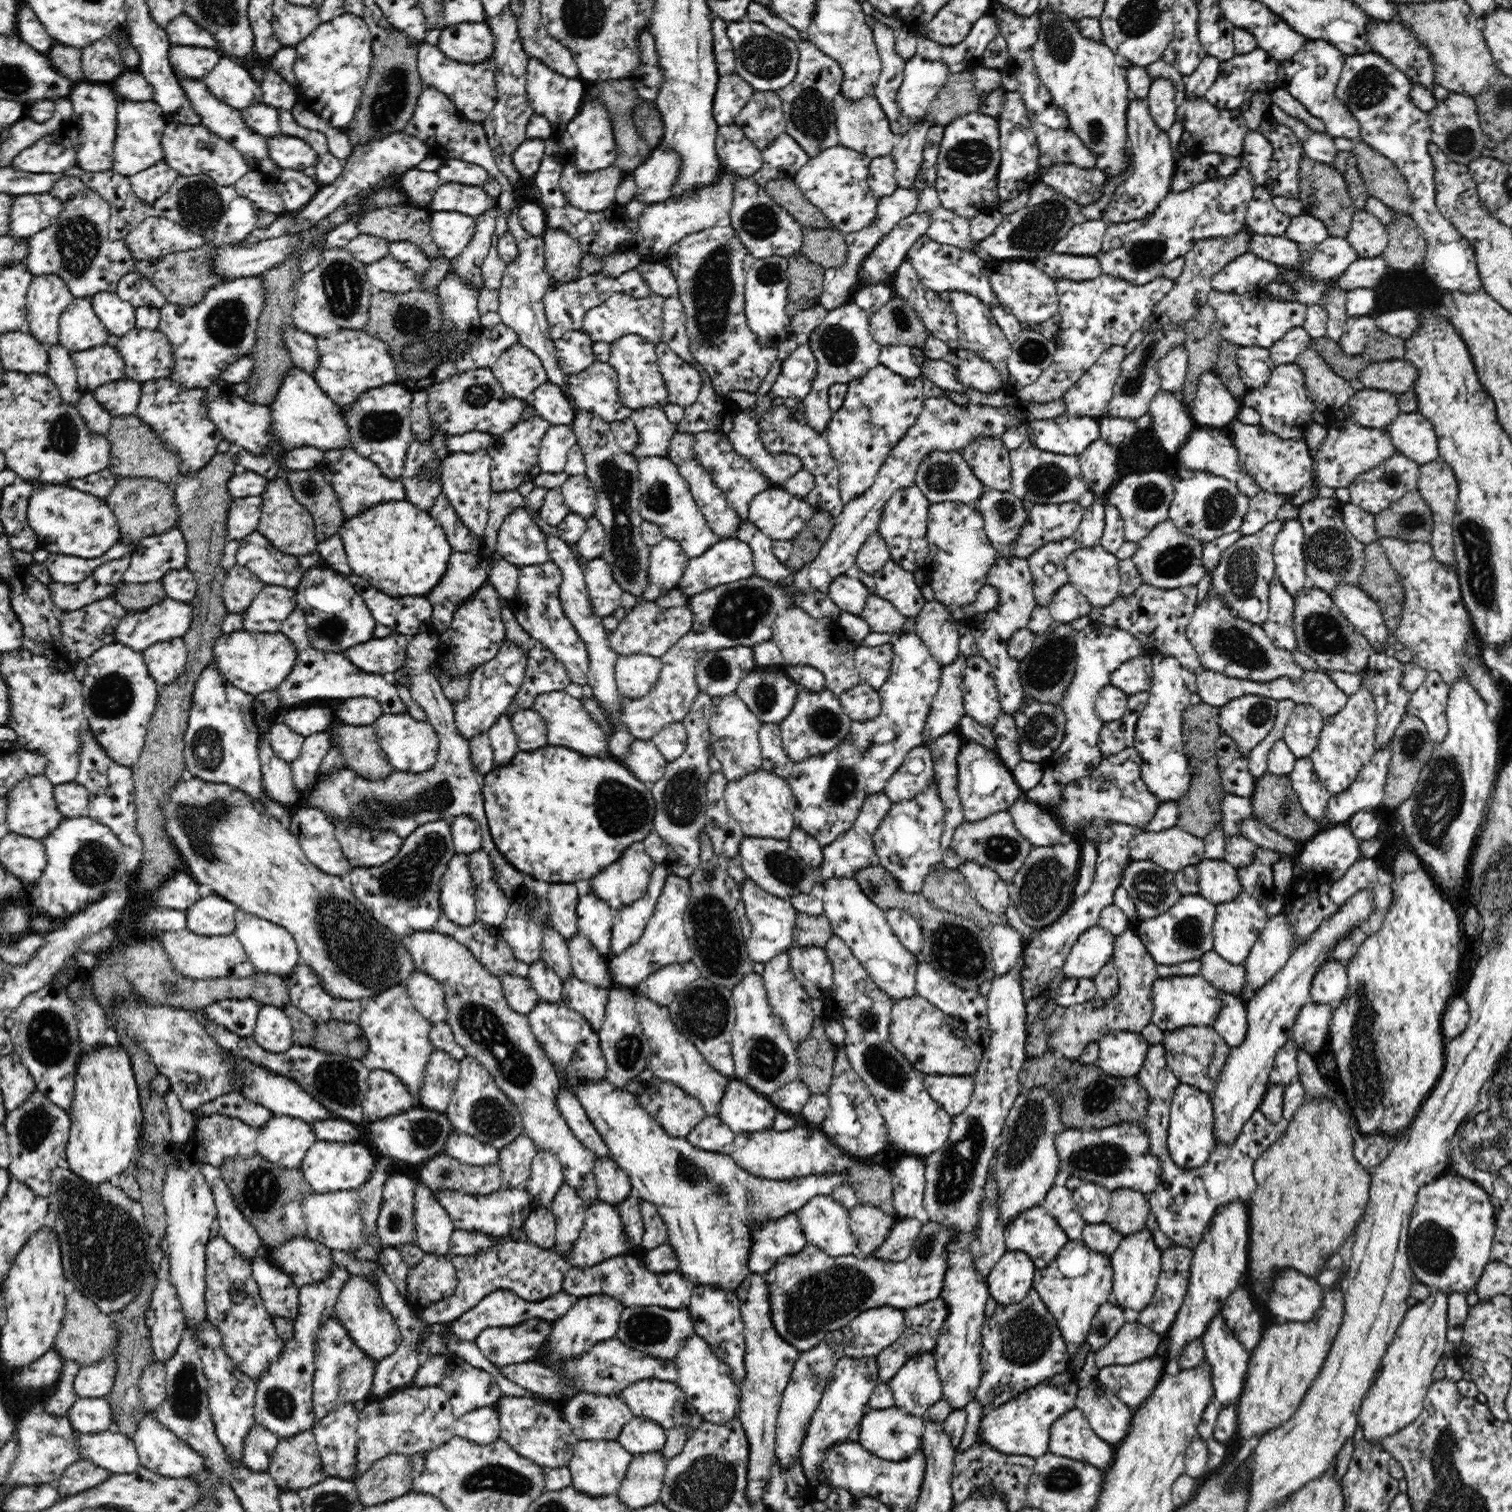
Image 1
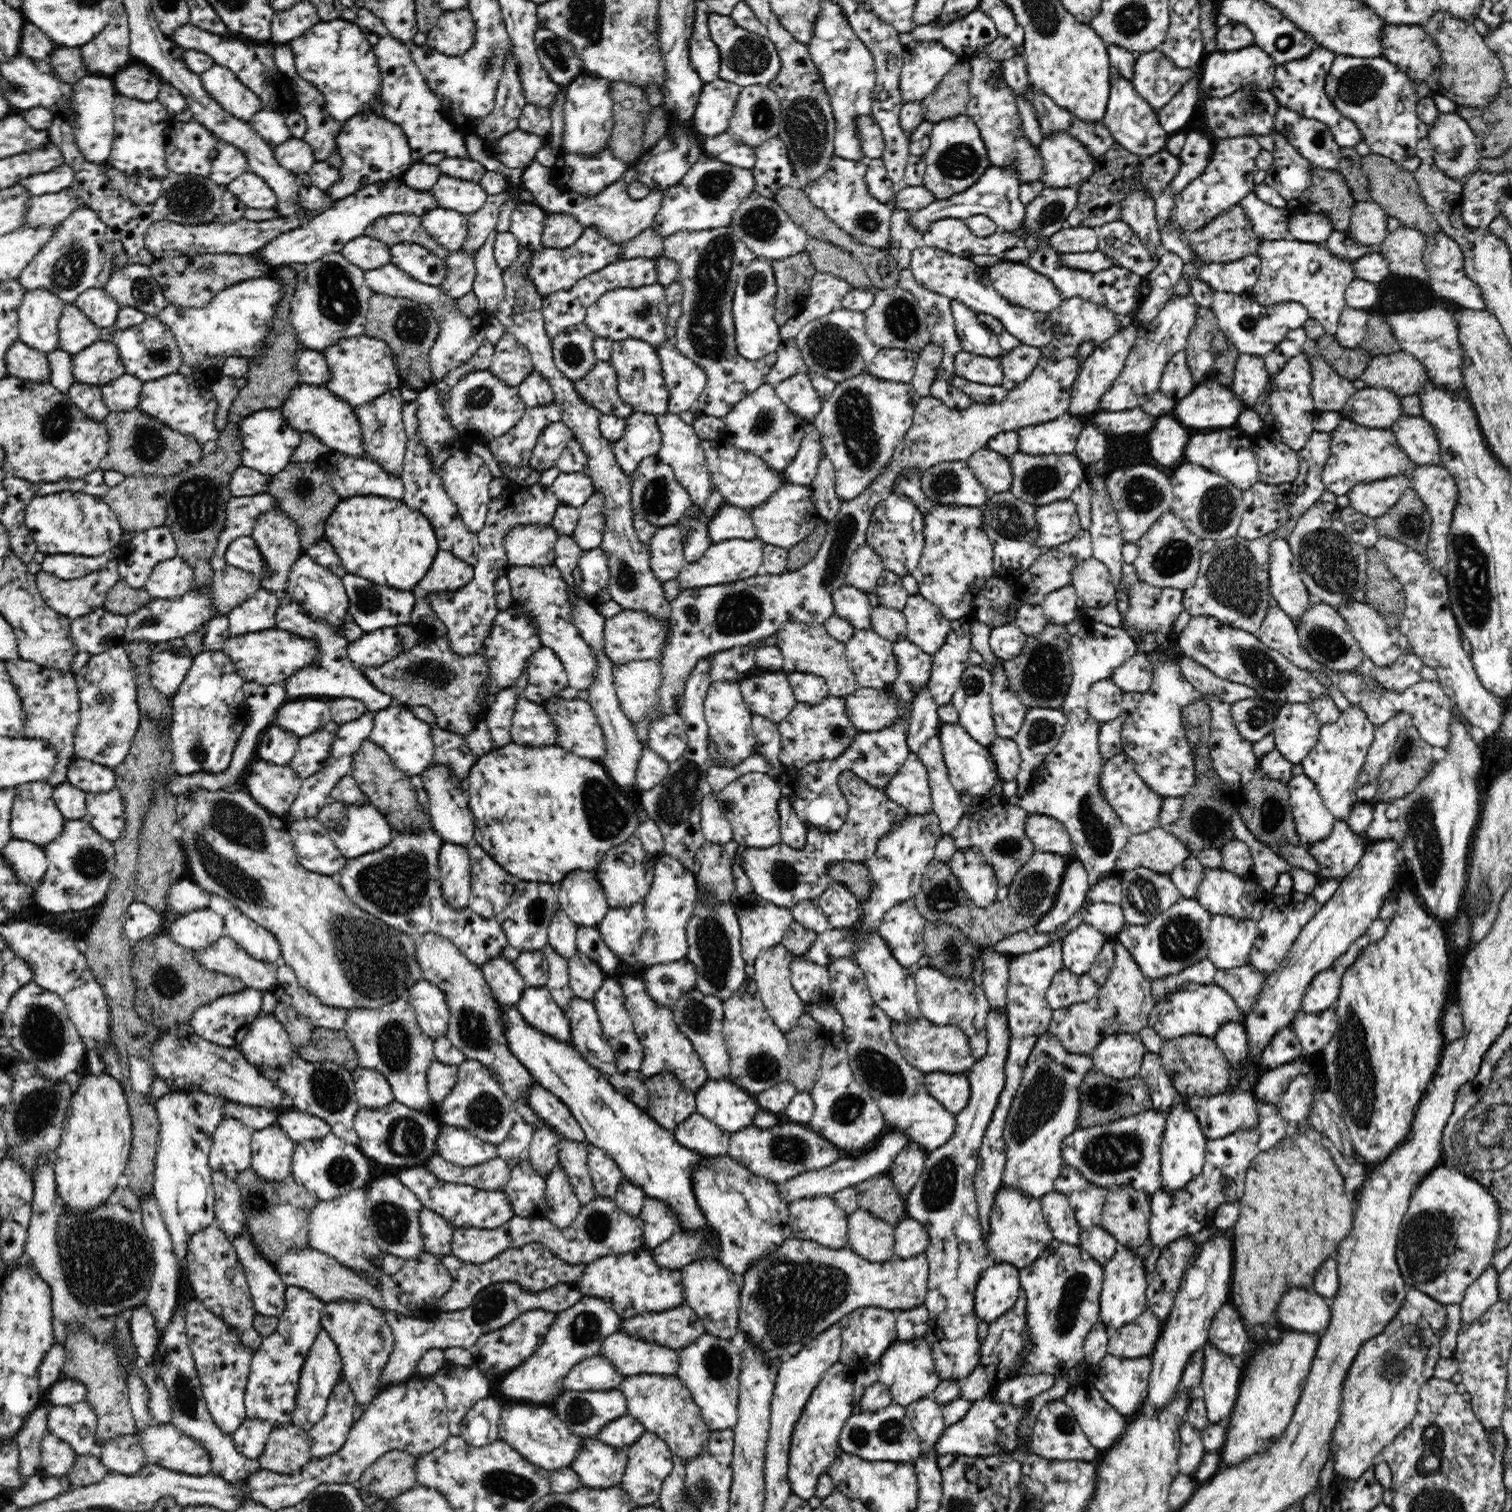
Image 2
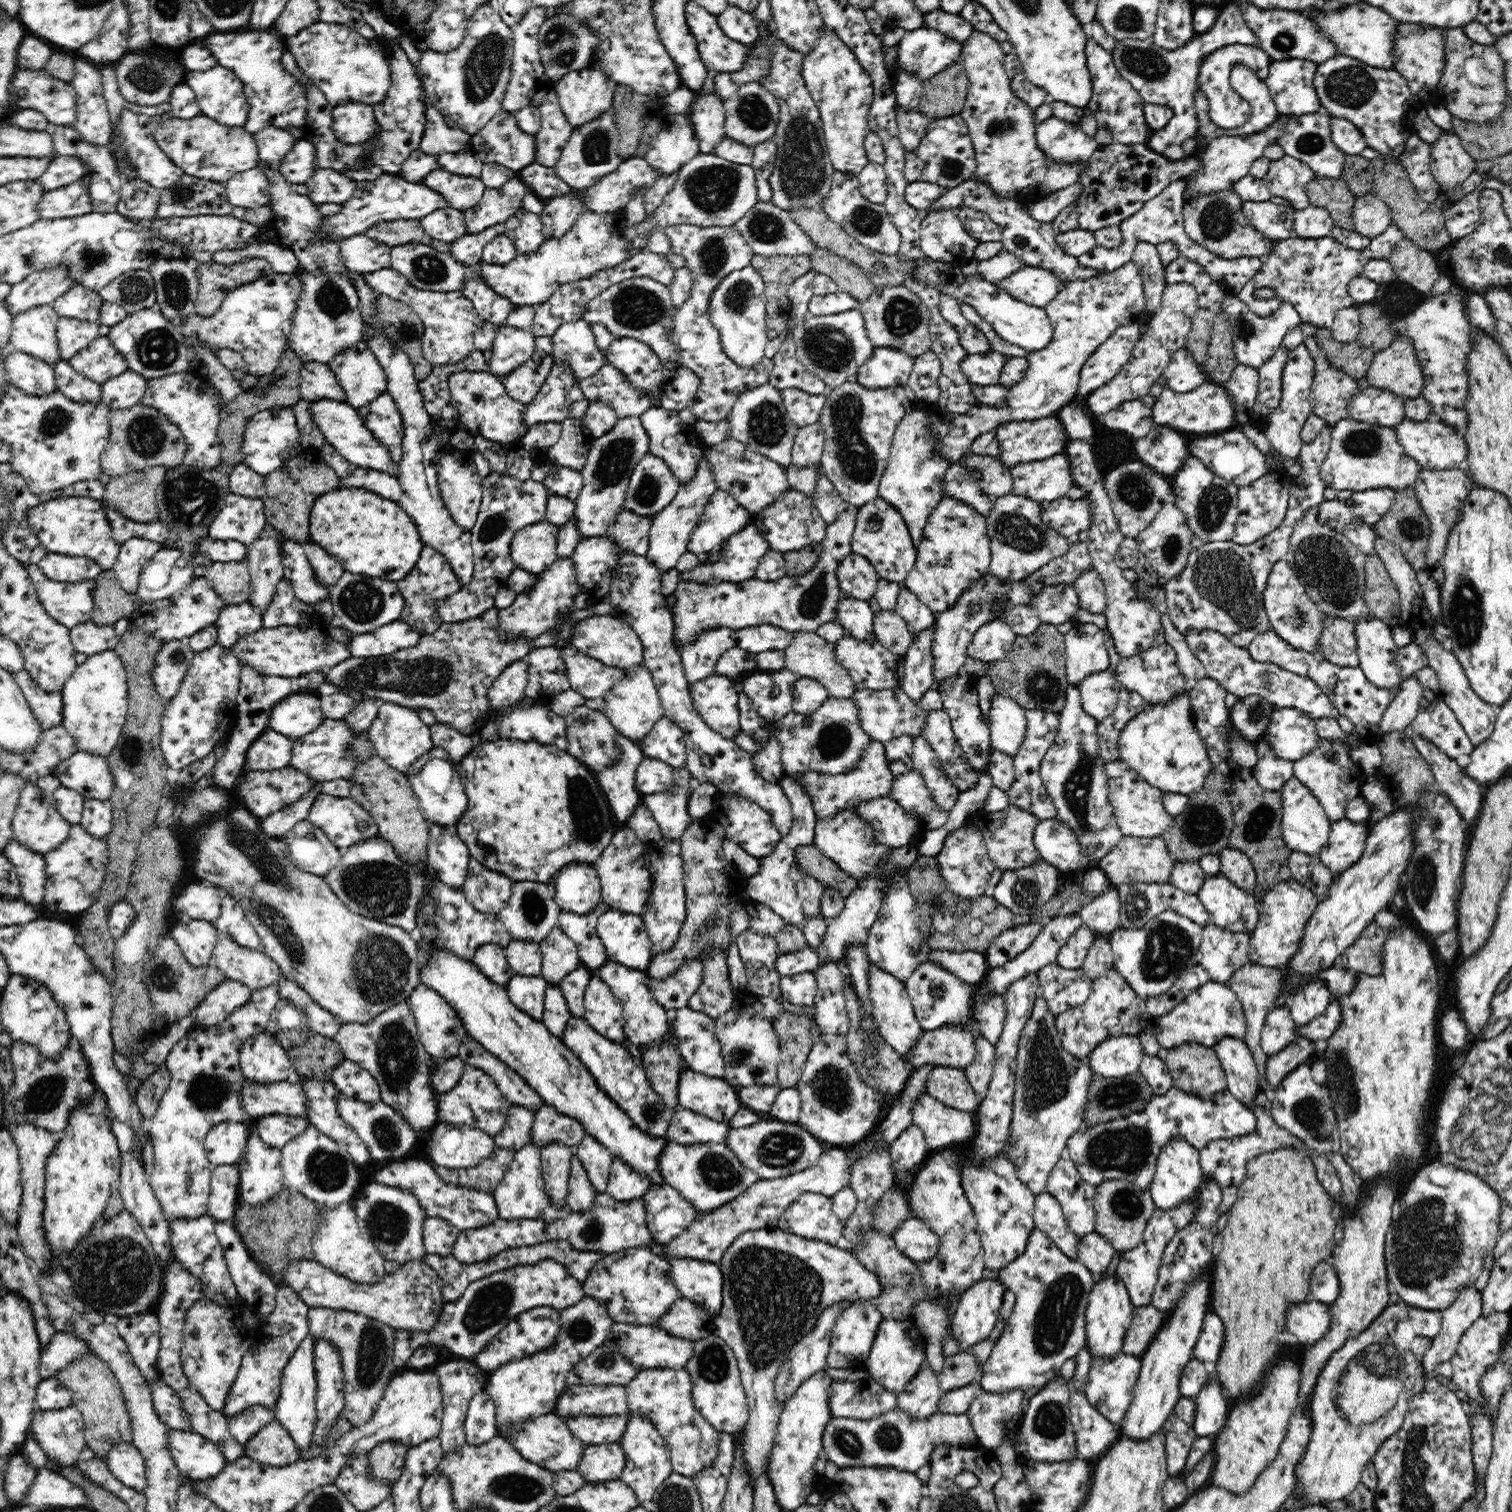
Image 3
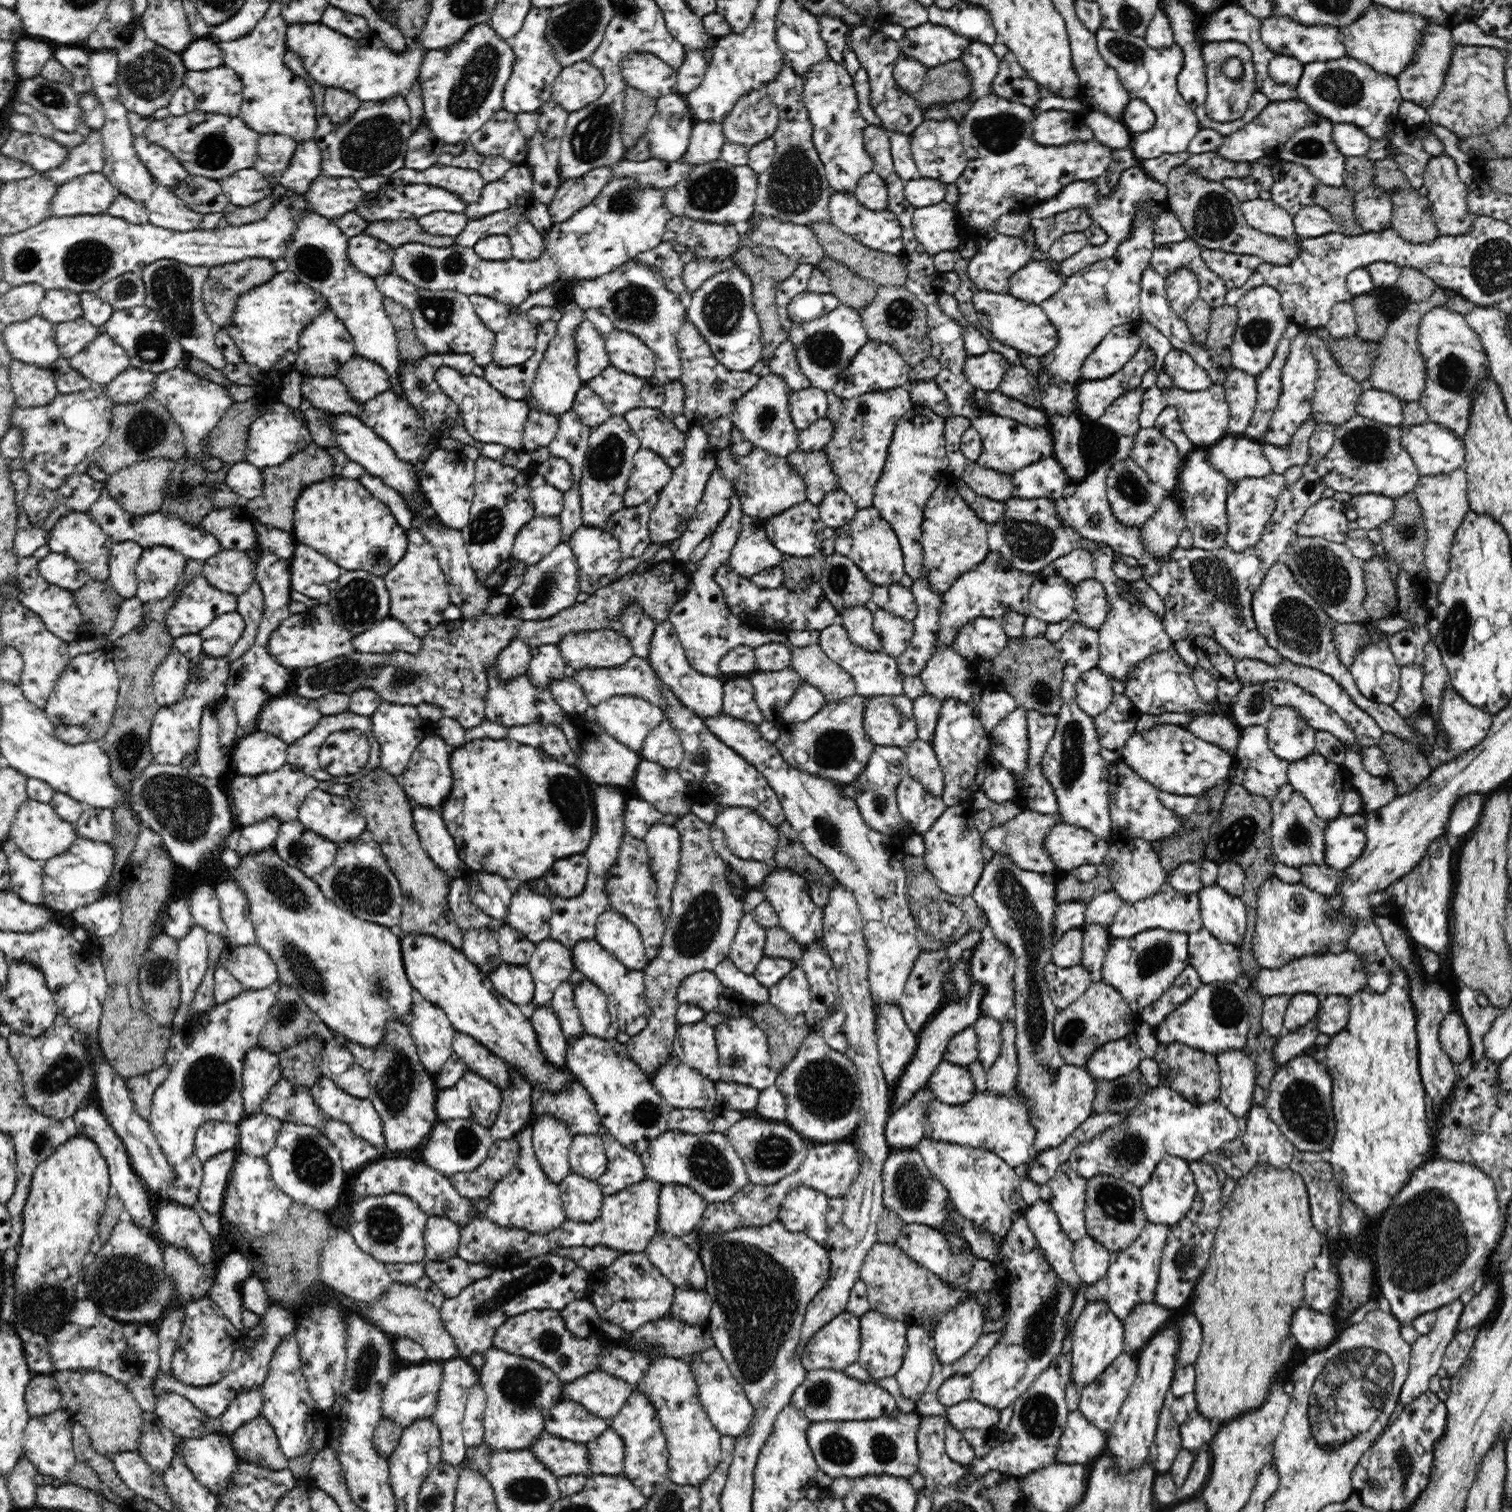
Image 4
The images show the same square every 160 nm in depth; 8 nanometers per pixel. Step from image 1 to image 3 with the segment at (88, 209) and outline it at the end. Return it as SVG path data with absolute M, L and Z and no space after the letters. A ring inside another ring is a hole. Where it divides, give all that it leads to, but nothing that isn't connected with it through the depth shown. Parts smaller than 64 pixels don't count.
M63 268L34 272L26 280L12 285L10 294L2 304L5 304L9 314L16 318L26 310L51 305L55 298L72 288L73 282L67 278L67 272Z

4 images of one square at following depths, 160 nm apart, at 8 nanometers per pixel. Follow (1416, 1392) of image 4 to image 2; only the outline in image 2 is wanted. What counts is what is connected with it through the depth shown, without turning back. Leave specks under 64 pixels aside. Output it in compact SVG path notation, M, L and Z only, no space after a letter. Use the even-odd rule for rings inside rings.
M1490 1266L1464 1290L1460 1302L1460 1332L1466 1325L1476 1322L1493 1304L1498 1302L1499 1272Z

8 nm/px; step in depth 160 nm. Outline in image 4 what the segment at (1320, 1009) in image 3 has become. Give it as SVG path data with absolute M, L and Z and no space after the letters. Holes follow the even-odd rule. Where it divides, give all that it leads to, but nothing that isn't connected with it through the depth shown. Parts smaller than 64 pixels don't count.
M1298 993L1290 999L1282 1025L1285 1032L1293 1033L1302 1028L1319 1011L1322 997L1315 994Z

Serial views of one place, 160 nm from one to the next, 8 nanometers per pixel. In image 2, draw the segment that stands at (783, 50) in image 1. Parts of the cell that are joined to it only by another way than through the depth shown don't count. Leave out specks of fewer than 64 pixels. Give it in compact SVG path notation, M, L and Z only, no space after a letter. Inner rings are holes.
M709 13L706 22L708 23L708 33L710 38L720 52L720 70L718 78L733 82L738 86L748 86L752 84L768 84L780 68L780 59L776 48L771 44L768 37L755 35L734 23L734 20L728 16L722 16L716 13Z

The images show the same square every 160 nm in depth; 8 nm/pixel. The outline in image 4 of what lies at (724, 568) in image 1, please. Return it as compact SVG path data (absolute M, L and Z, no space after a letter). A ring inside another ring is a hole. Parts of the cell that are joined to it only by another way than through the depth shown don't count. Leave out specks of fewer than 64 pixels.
M746 515L741 521L742 532L728 562L734 572L748 579L762 570L778 567L785 554L768 538L765 520Z

